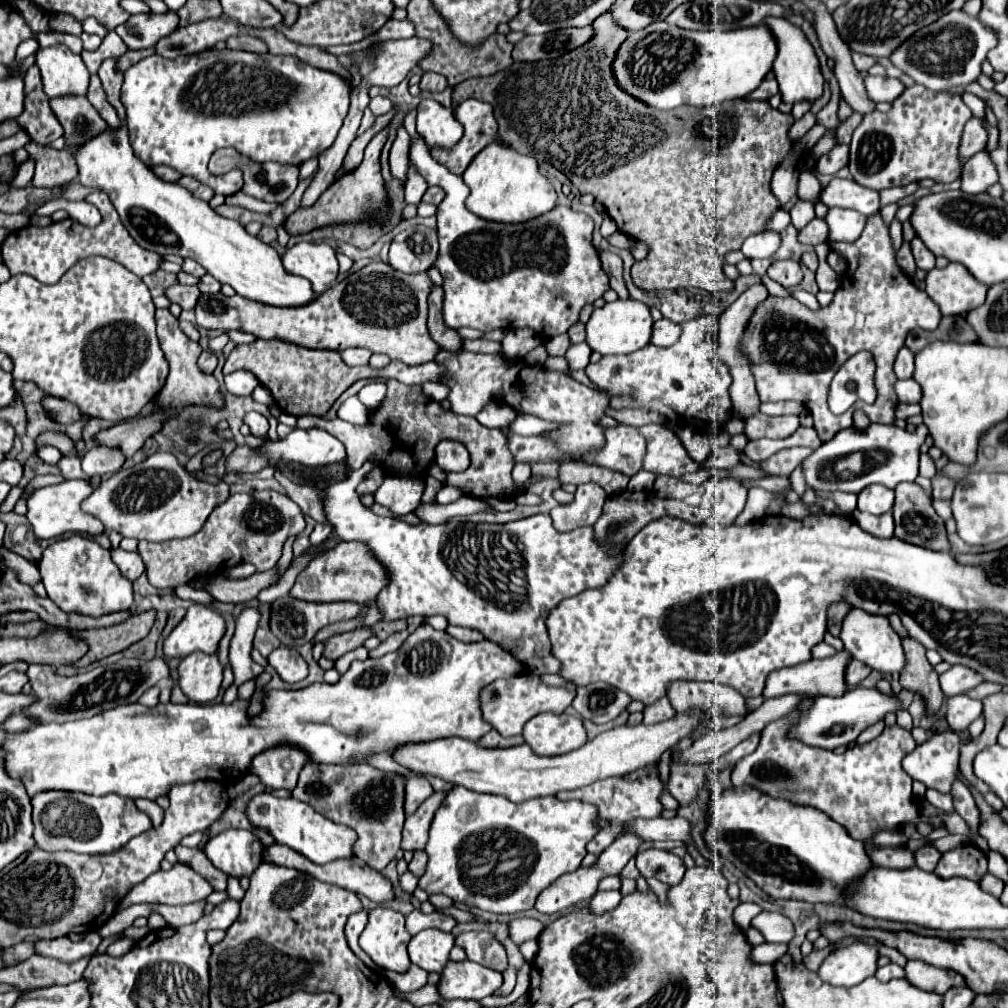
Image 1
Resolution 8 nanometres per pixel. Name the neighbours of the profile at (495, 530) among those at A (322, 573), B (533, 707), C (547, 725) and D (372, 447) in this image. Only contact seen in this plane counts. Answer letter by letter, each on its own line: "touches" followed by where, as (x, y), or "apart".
A: touches (374, 558)
B: touches (532, 672)
C: apart
D: touches (367, 461)

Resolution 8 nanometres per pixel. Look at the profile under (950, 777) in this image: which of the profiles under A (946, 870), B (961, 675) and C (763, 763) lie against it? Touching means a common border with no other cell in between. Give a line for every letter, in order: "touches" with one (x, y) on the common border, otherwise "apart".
A: apart
B: apart
C: touches (903, 767)

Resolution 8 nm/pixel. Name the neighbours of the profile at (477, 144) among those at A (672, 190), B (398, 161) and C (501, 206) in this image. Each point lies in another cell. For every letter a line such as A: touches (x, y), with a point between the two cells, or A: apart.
A: touches (492, 111)
B: apart
C: touches (477, 154)

